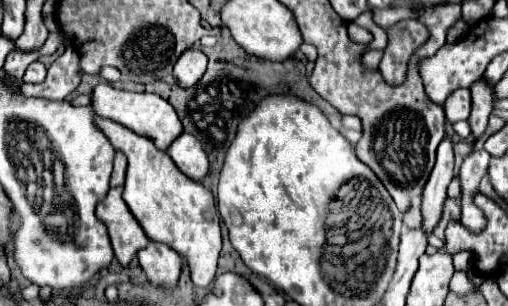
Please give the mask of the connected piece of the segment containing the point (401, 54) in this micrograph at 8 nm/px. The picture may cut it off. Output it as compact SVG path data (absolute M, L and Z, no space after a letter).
M401 20L385 28L385 32L389 36L389 44L379 68L389 84L401 84L405 80L409 56L419 44L427 40L427 28L419 24L419 20Z

